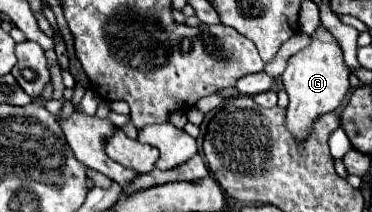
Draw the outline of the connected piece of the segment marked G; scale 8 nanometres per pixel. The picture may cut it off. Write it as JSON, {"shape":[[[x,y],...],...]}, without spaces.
{"shape":[[[319,25],[317,31],[311,35],[311,43],[289,59],[289,65],[287,65],[285,73],[281,75],[283,89],[289,95],[287,127],[293,129],[297,139],[305,139],[313,121],[319,115],[339,107],[339,101],[343,101],[343,97],[349,89],[349,75],[351,75],[351,69],[347,67],[347,63],[343,59],[343,49],[339,45],[339,41],[331,35],[329,29]]]}

